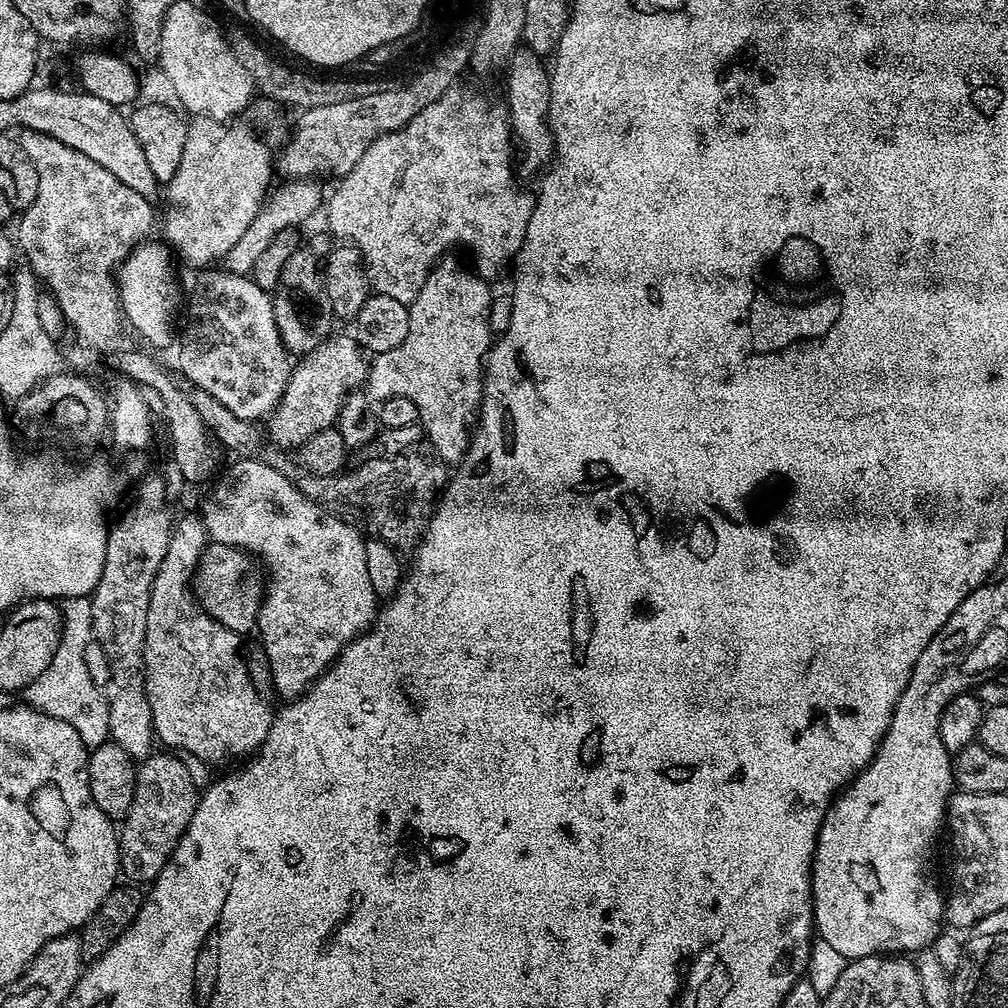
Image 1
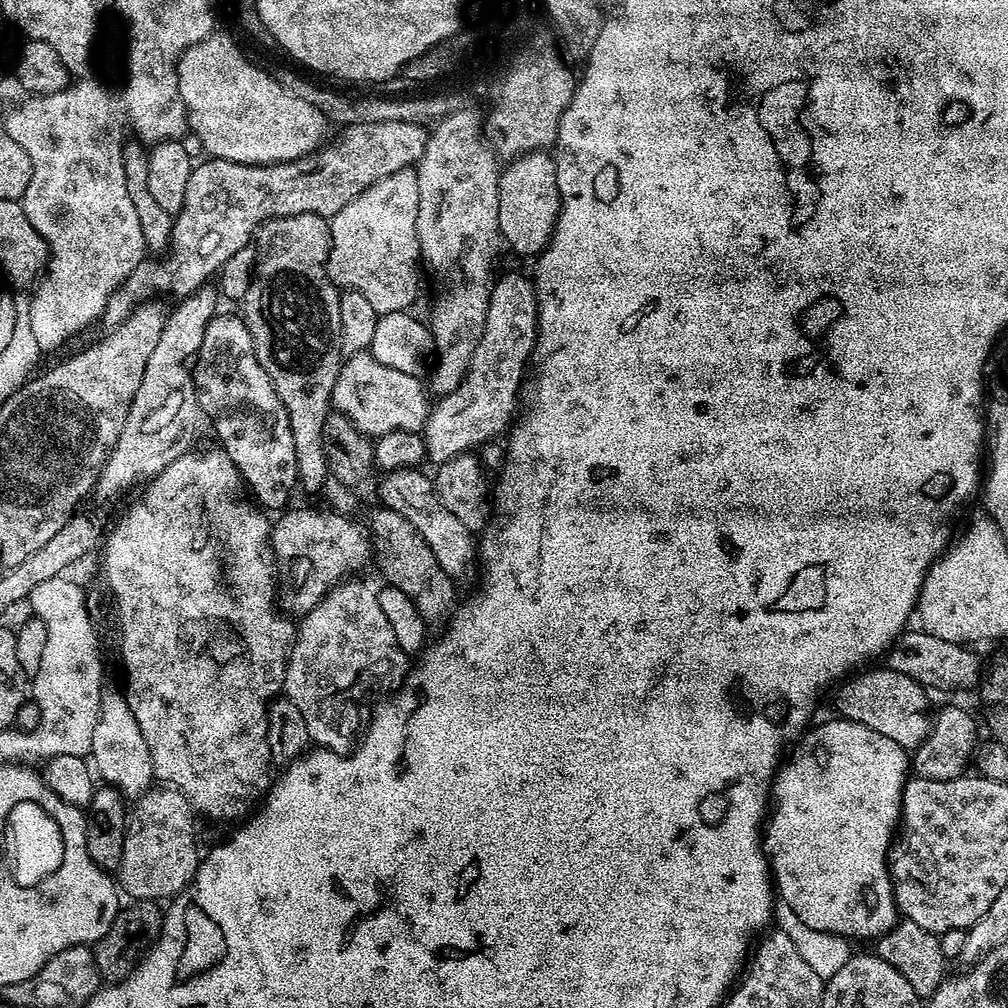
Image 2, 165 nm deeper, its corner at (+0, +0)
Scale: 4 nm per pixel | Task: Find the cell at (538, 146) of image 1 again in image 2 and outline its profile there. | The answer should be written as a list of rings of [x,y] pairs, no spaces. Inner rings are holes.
[[[544,150],[528,152],[503,167],[499,182],[499,228],[503,241],[514,251],[539,255],[555,232],[560,208],[557,166],[551,153]]]

